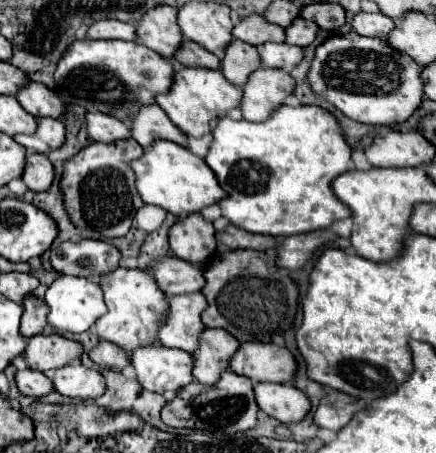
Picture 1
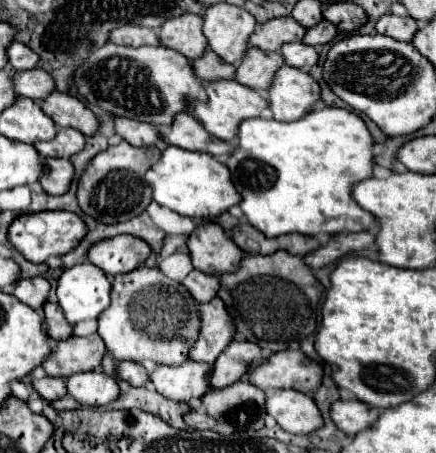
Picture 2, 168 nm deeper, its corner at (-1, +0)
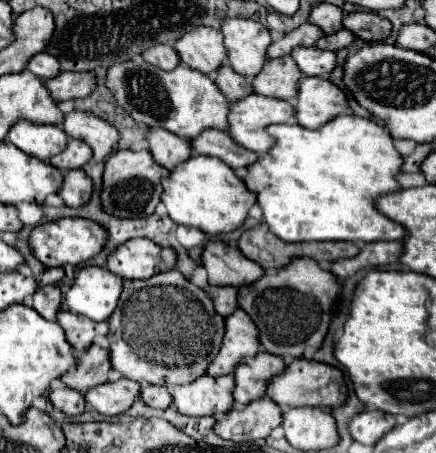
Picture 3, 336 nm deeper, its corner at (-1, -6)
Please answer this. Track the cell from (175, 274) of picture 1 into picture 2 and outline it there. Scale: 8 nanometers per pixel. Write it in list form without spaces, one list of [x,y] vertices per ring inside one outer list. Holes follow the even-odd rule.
[[[193,270],[189,272],[183,282],[181,282],[197,302],[205,304],[209,302],[211,298],[217,296],[217,290],[219,290],[219,278],[217,276],[209,276],[209,274],[201,274],[199,270]]]

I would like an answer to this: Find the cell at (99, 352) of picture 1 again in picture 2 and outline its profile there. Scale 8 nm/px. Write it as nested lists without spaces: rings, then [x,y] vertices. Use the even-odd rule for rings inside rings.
[[[121,362],[119,368],[117,368],[117,376],[129,384],[133,384],[135,388],[141,388],[149,382],[149,372],[137,364],[137,362]]]

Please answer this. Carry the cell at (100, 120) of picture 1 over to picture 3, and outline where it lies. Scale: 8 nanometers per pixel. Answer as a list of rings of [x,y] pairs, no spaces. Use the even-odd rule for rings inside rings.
[[[149,128],[145,138],[147,138],[147,144],[149,144],[151,156],[157,160],[157,164],[161,164],[167,170],[171,170],[181,160],[187,160],[191,156],[189,140],[173,136],[171,132]]]

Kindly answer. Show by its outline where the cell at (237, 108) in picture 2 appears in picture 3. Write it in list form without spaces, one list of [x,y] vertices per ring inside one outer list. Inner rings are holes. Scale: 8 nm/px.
[[[249,94],[229,104],[229,136],[243,148],[257,154],[269,150],[269,134],[265,128],[277,122],[293,122],[293,106],[279,98]]]

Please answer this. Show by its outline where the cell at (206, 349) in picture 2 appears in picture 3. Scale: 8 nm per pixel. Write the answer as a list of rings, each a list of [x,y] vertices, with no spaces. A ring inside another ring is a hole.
[[[237,310],[225,318],[225,334],[223,334],[221,350],[211,360],[207,374],[209,376],[231,374],[235,364],[243,356],[253,356],[257,352],[259,352],[257,328],[243,310]]]

